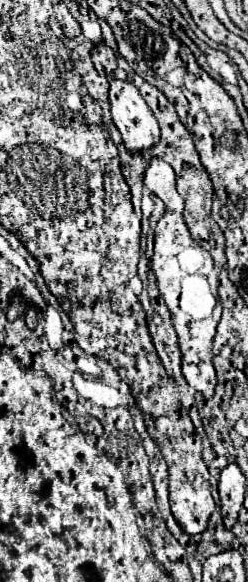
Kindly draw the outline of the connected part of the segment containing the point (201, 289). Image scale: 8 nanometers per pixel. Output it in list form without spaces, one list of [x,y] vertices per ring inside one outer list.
[[[151,158],[147,170],[145,170],[145,186],[157,194],[163,202],[165,202],[165,216],[157,222],[157,228],[155,228],[155,254],[153,254],[153,272],[157,276],[157,286],[159,286],[159,292],[161,296],[165,298],[165,302],[169,302],[169,310],[173,314],[173,320],[175,320],[175,328],[177,328],[177,334],[179,334],[179,348],[181,348],[181,354],[183,354],[183,376],[185,380],[189,382],[191,388],[195,388],[197,392],[201,392],[205,398],[211,398],[213,396],[213,390],[215,390],[215,368],[211,364],[211,344],[216,334],[217,324],[219,324],[219,318],[221,318],[221,304],[217,300],[213,288],[211,288],[211,280],[217,280],[217,274],[215,274],[215,266],[213,266],[213,258],[207,250],[203,250],[195,240],[193,236],[189,234],[189,228],[183,224],[183,206],[185,206],[185,200],[177,194],[175,190],[175,172],[173,168],[163,160],[163,158]]]

